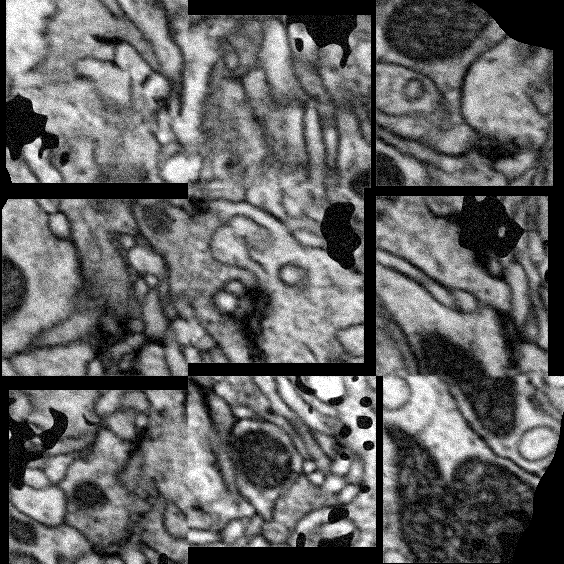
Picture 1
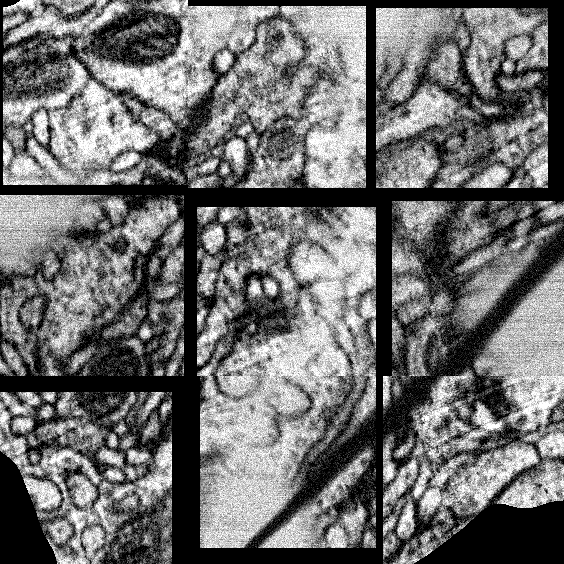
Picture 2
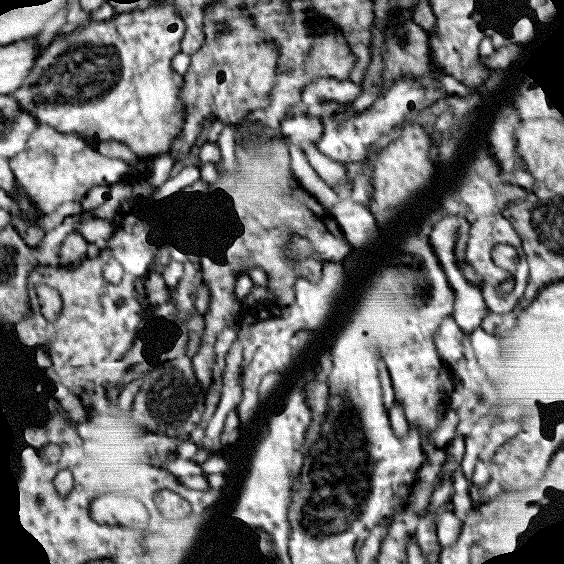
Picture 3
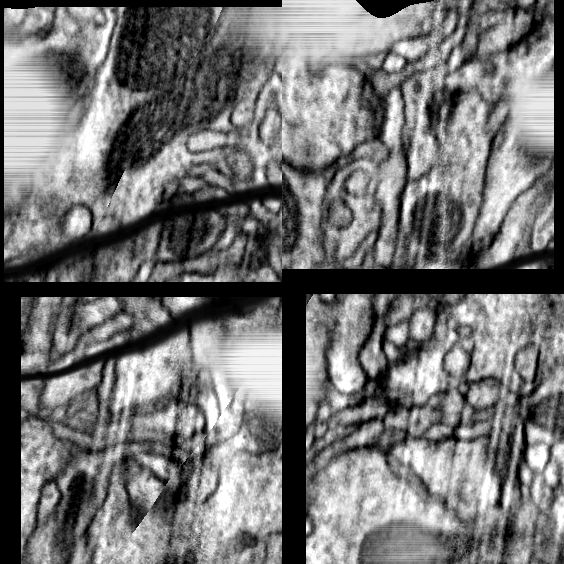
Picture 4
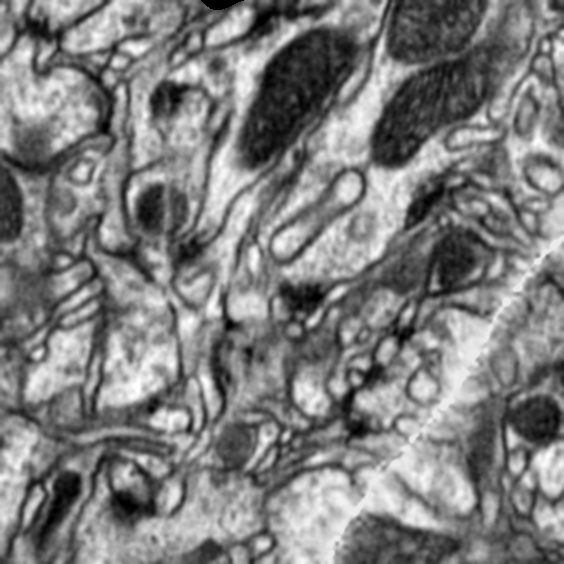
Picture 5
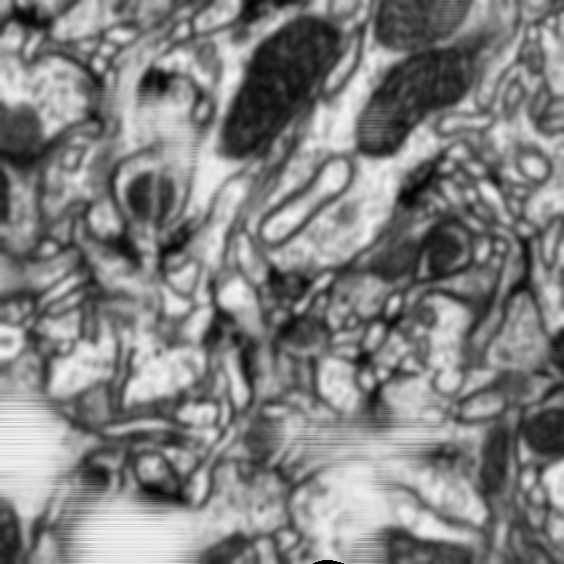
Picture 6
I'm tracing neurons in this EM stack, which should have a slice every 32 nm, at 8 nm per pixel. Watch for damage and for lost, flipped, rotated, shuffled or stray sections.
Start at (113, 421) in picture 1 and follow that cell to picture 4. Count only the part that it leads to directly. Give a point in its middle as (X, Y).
(483, 395)

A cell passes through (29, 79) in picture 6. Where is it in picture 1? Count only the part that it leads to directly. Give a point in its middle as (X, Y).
(493, 101)

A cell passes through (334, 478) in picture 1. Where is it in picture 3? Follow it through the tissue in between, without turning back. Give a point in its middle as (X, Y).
(182, 467)

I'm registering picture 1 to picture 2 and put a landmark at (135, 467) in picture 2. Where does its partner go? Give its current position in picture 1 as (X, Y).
(349, 474)

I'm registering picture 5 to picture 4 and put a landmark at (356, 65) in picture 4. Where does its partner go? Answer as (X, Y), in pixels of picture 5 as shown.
(81, 63)

